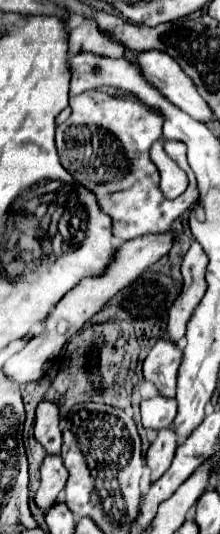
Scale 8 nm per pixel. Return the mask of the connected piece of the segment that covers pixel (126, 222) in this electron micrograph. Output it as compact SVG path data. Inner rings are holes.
M84 91L76 97L70 97L70 107L72 115L66 123L56 127L56 149L60 155L62 167L86 189L90 189L96 197L100 207L108 211L114 219L114 237L118 243L130 241L142 235L150 233L164 233L170 229L170 225L196 203L198 199L198 189L196 189L196 177L194 171L190 169L186 161L186 147L180 141L164 141L164 151L170 159L178 163L178 167L188 175L188 189L176 197L176 199L166 199L160 191L160 173L154 161L150 159L150 145L162 137L162 115L150 107L146 107L140 101L130 101L124 97L112 97L102 91Z

